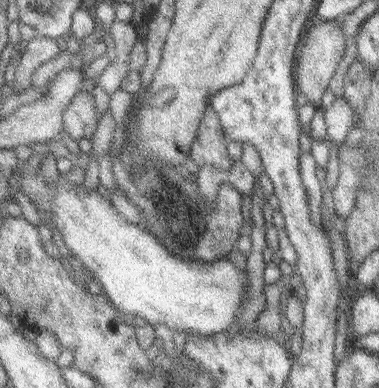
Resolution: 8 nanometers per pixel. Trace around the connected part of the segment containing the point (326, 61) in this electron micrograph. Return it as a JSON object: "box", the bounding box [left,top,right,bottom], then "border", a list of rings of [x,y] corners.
{"box":[294,20,343,107],"border":[[[338,20],[329,22],[315,22],[306,30],[302,38],[300,52],[294,54],[294,88],[314,107],[320,105],[320,96],[327,90],[328,81],[336,70],[338,61],[343,55],[343,38],[338,27]]]}

